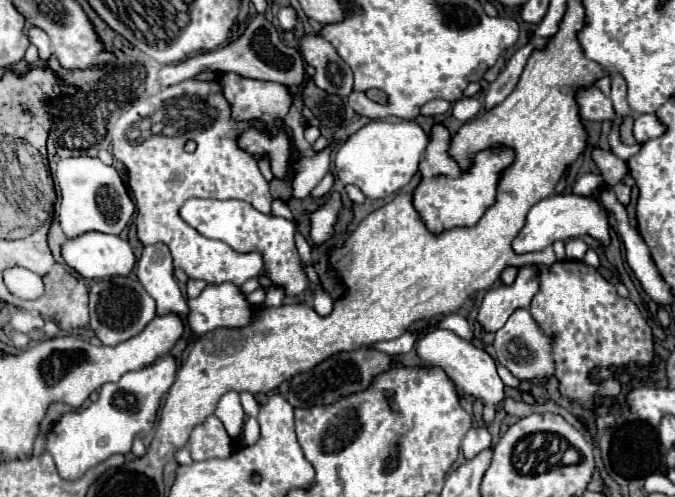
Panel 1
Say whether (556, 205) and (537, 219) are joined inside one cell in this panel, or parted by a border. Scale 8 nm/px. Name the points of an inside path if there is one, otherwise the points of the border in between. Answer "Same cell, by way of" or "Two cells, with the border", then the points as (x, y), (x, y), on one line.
Same cell, by way of (546, 209)

